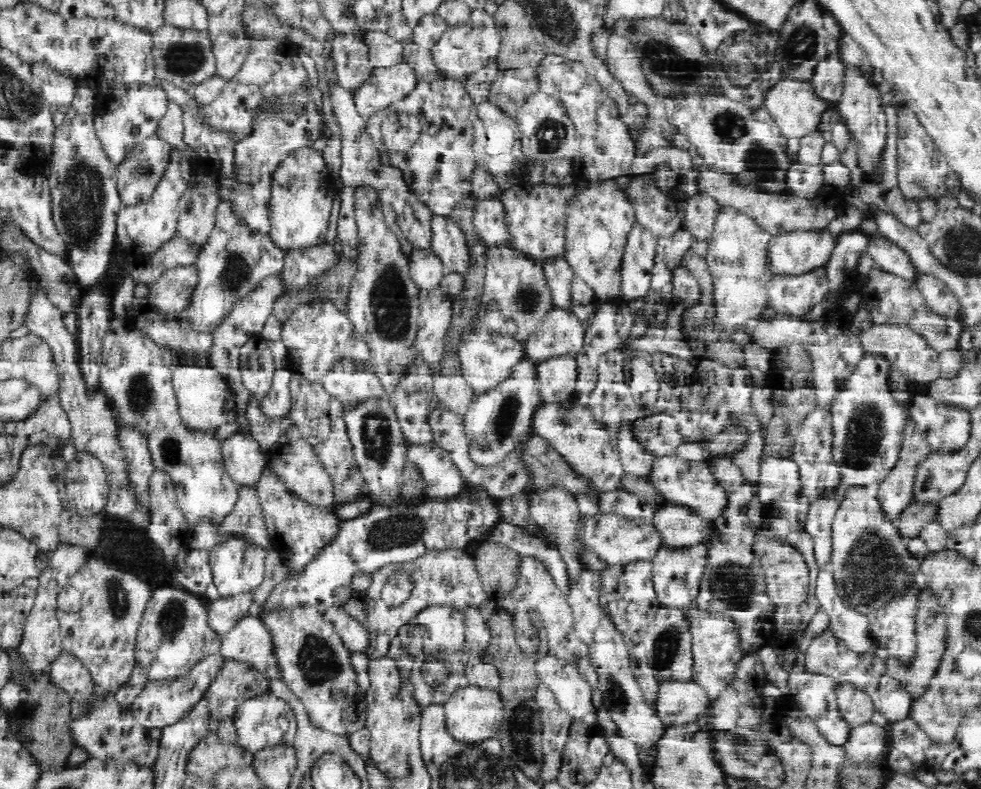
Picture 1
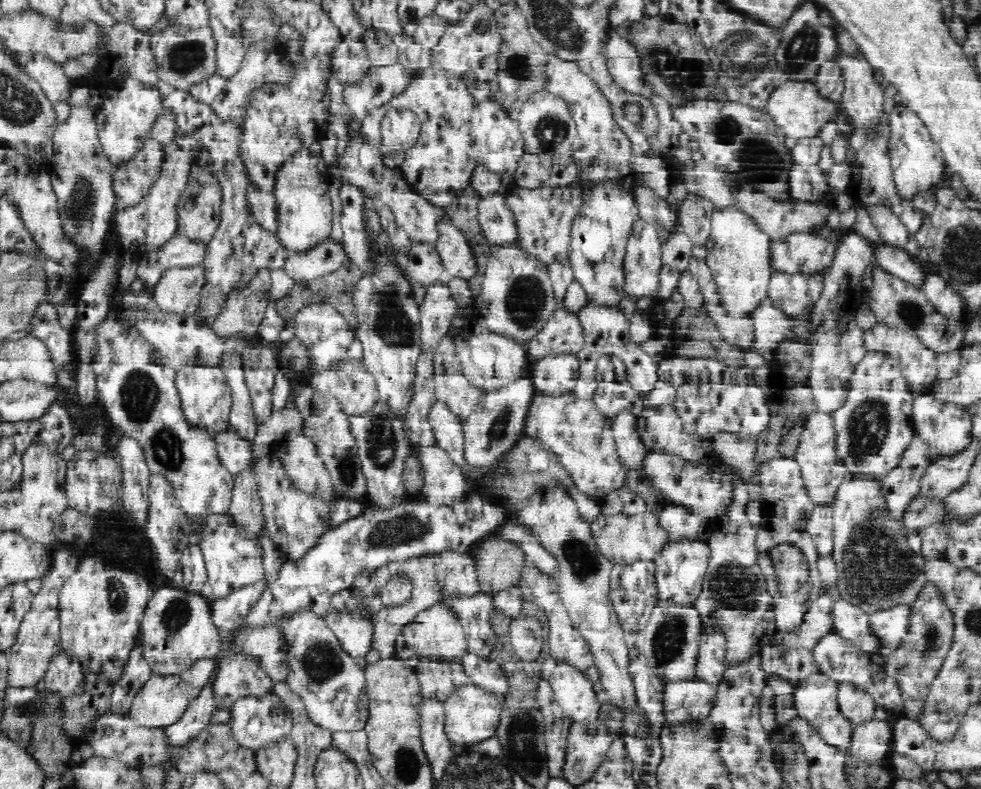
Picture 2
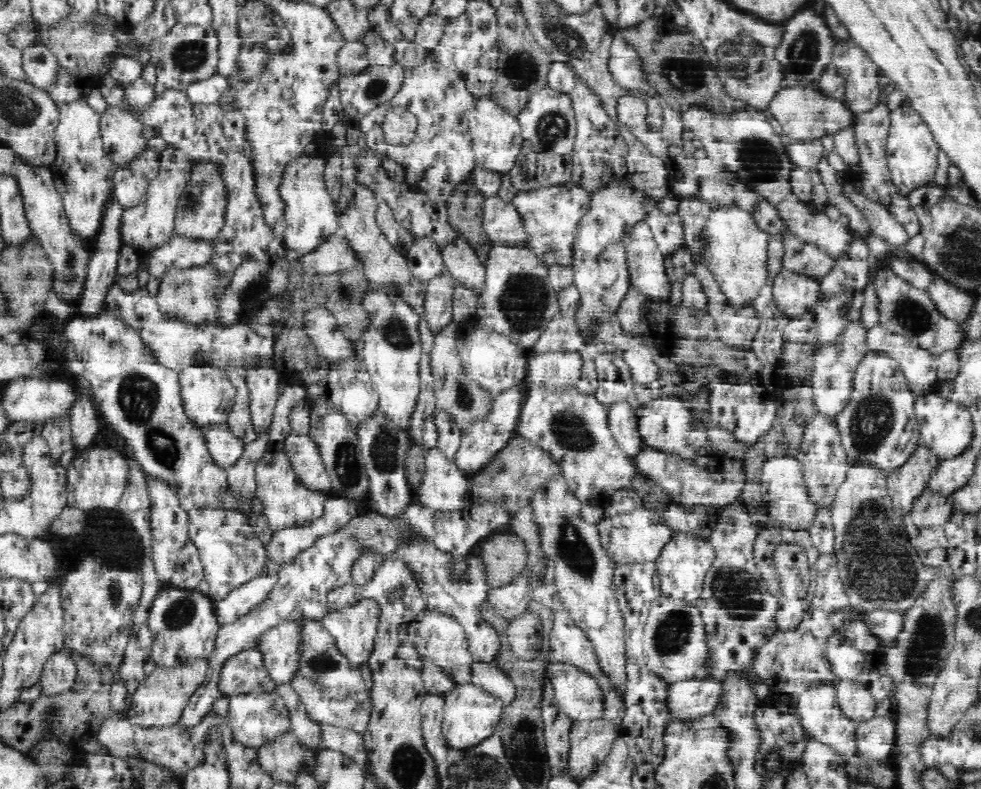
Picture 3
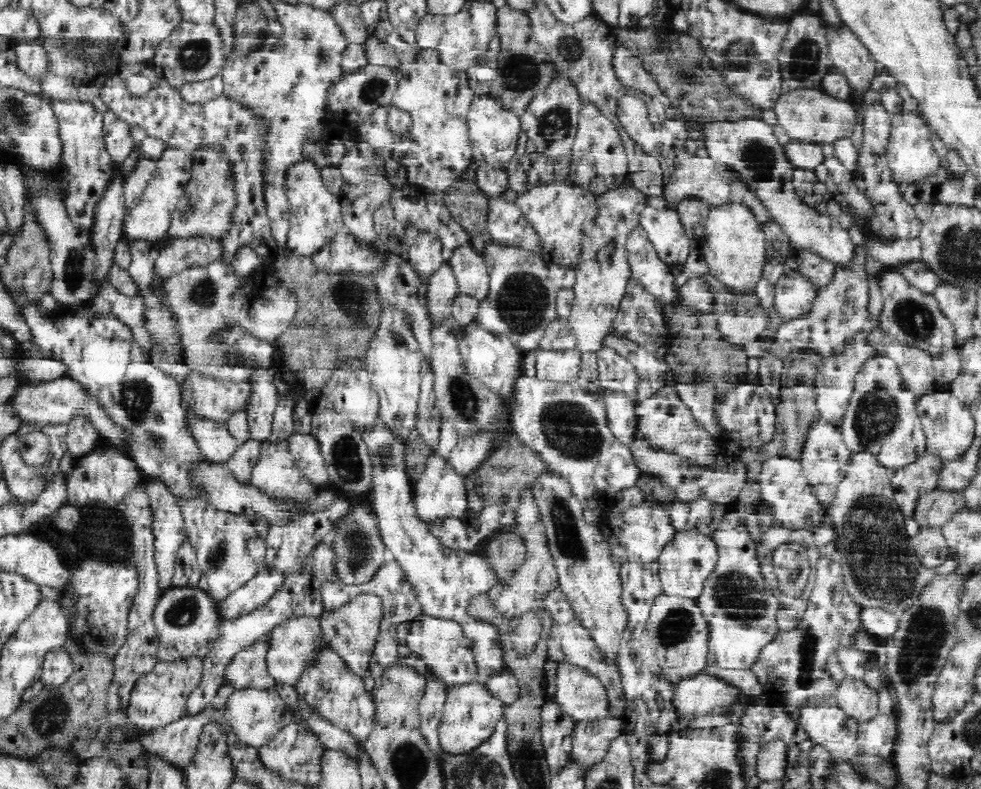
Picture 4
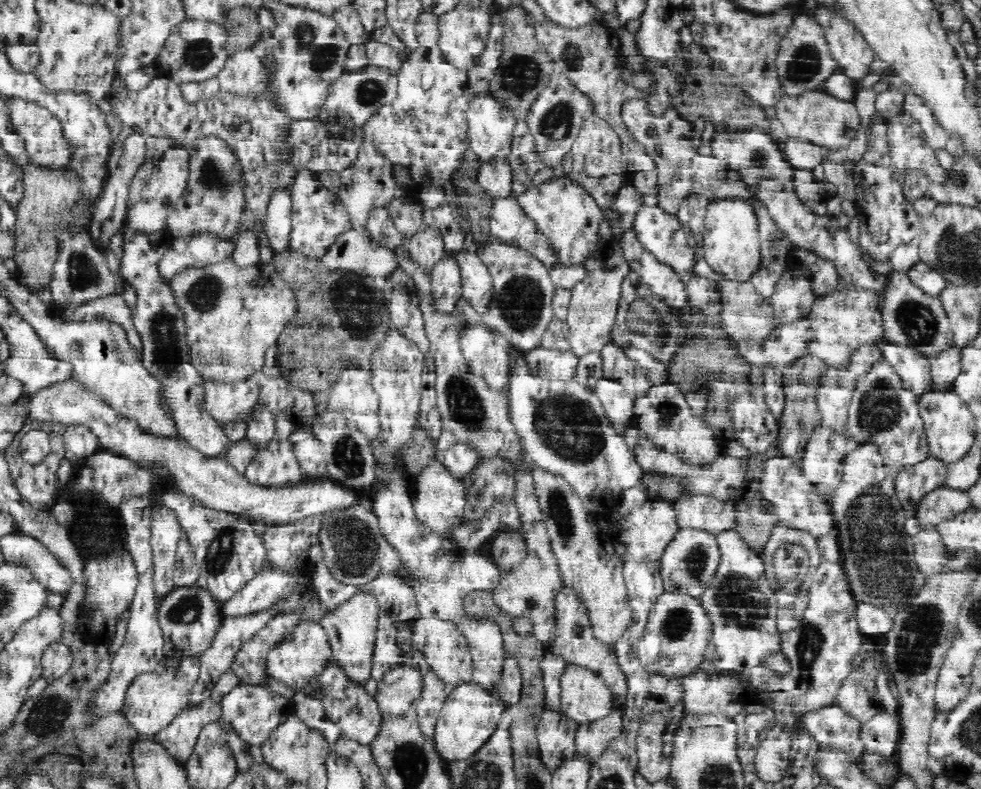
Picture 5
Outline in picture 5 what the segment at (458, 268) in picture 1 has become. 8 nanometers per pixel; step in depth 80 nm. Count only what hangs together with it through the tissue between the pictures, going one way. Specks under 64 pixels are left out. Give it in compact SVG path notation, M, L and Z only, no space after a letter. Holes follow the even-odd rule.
M460 250L452 259L459 268L461 296L482 314L493 298L493 278L486 263L482 262L476 252L470 250Z

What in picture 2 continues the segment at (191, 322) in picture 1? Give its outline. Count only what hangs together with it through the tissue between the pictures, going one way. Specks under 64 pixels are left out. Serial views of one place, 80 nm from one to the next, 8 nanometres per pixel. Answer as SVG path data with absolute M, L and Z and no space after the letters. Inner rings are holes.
M174 89L164 100L165 108L172 108L177 115L178 135L175 143L192 157L193 165L207 167L221 187L219 223L214 236L206 246L206 254L201 262L204 282L198 295L195 319L200 326L210 327L226 300L234 290L249 286L250 280L258 272L270 272L283 268L290 252L283 248L275 234L260 228L251 218L244 191L248 188L248 177L240 158L240 138L243 128L234 123L222 123L212 113L209 105L197 102L189 91Z

